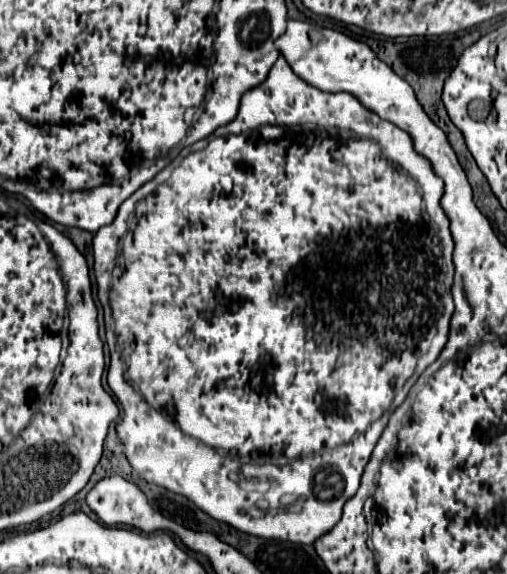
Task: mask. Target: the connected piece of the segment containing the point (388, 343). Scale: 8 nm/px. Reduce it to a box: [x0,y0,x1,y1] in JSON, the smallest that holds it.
[93,55,453,545]

